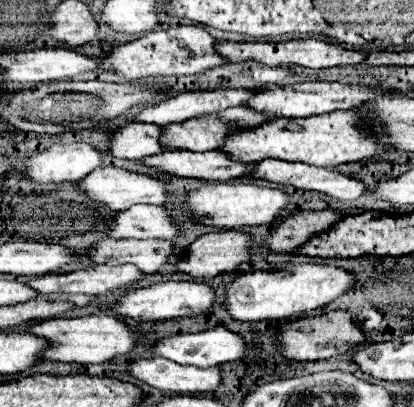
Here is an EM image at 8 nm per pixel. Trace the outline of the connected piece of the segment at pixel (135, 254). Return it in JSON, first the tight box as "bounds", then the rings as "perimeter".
{"bounds":[88,240,174,272],"perimeter":[[[100,240],[88,256],[94,264],[136,264],[142,272],[158,272],[174,256],[172,240]]]}

